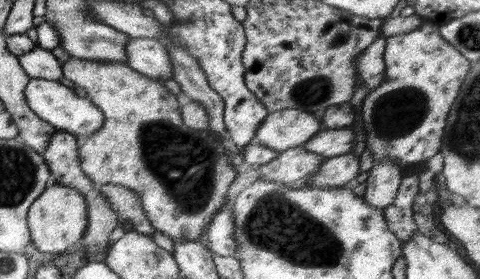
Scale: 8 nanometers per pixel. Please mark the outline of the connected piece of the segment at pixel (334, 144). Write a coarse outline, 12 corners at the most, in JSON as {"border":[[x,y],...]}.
{"border":[[351,127],[321,130],[305,150],[333,158],[351,152]]}

